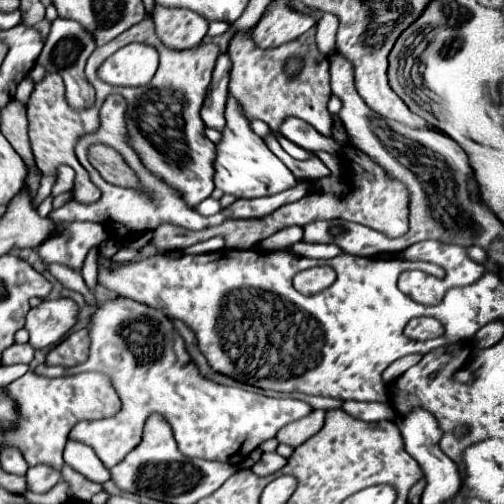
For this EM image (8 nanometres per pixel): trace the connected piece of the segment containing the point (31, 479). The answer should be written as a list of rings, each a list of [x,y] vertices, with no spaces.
[[[40,464],[40,466],[28,468],[26,478],[28,478],[28,490],[38,492],[38,494],[44,494],[44,492],[52,490],[58,484],[58,480],[62,478],[62,474],[60,472],[54,472],[52,468],[48,468],[44,464]]]

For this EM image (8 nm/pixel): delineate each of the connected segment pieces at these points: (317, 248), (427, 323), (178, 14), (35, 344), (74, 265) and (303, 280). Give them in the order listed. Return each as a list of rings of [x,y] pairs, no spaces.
[[[298,242],[294,246],[290,246],[288,250],[294,250],[294,254],[300,254],[300,256],[306,256],[306,258],[322,258],[322,260],[330,260],[334,256],[340,256],[344,254],[338,246],[334,244],[304,244],[304,242]]]
[[[414,318],[404,329],[404,334],[410,339],[428,340],[442,336],[444,328],[436,318]]]
[[[160,8],[152,16],[158,38],[172,50],[190,50],[200,46],[208,32],[208,20],[188,10]]]
[[[62,298],[62,300],[42,300],[40,306],[36,306],[36,308],[32,308],[28,312],[26,324],[24,324],[24,328],[30,334],[32,348],[48,348],[48,346],[58,344],[62,340],[62,336],[74,326],[76,314],[78,314],[78,306],[72,300],[68,300],[68,298]]]
[[[72,222],[72,224],[58,224],[60,234],[52,236],[38,248],[40,258],[46,264],[58,262],[72,270],[82,270],[86,252],[104,240],[102,224],[94,222]]]
[[[316,266],[312,270],[298,272],[294,276],[294,288],[302,294],[318,294],[328,288],[336,279],[336,273],[329,266]]]

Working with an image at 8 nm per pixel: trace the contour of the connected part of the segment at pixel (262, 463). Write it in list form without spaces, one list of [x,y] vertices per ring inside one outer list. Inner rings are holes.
[[[264,452],[264,454],[260,456],[260,460],[252,466],[252,470],[254,470],[258,476],[266,476],[266,474],[278,472],[284,464],[286,464],[286,458],[282,458],[280,454],[276,454],[276,452]]]

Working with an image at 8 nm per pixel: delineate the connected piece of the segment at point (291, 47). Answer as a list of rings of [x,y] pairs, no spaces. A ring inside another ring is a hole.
[[[316,28],[308,30],[300,38],[286,42],[278,48],[262,50],[254,44],[250,30],[238,32],[228,48],[228,56],[232,60],[232,74],[230,74],[230,96],[234,96],[248,120],[260,118],[264,120],[272,132],[278,132],[284,118],[298,116],[312,124],[318,132],[330,136],[332,132],[332,118],[328,112],[327,104],[330,94],[329,59],[320,54],[314,42]],[[292,58],[302,60],[302,68],[296,76],[286,74],[286,62]],[[260,72],[260,76],[258,76]]]

